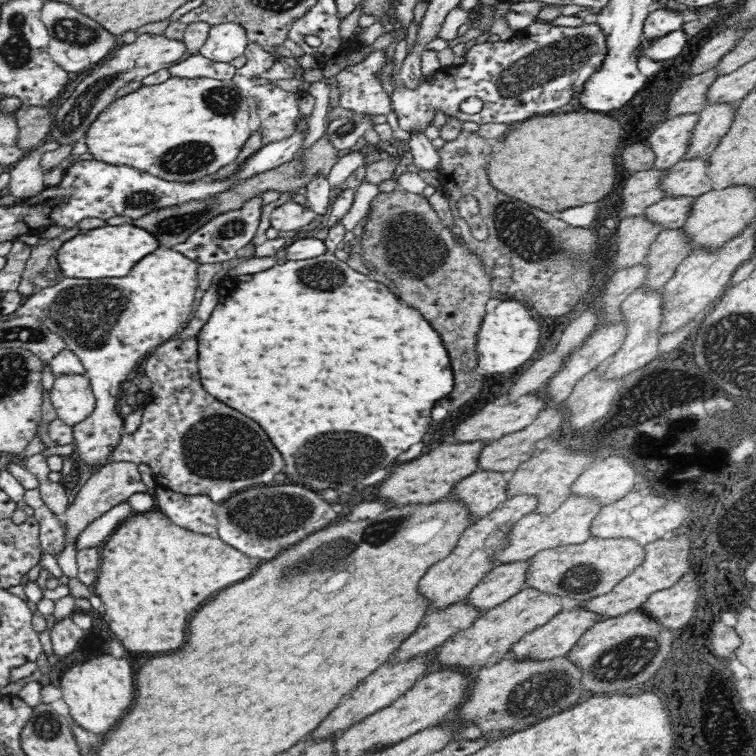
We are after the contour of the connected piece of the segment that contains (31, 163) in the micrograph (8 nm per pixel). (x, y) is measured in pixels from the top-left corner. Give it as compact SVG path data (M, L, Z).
M55 136L48 137L28 156L19 160L16 166L10 170L11 181L7 186L8 191L17 198L28 198L28 196L34 196L34 194L45 190L44 181L47 178L41 158L46 152L57 150L59 146L60 143Z

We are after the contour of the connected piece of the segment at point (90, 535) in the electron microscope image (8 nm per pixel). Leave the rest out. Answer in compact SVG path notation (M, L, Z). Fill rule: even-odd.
M128 502L114 506L80 532L76 544L78 550L84 547L101 546L117 525L133 514Z

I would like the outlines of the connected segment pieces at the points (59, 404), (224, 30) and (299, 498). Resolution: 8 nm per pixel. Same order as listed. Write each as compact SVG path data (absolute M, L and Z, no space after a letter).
M86 374L56 375L50 394L58 418L71 427L86 420L96 404Z
M224 22L210 27L199 53L210 60L228 63L234 57L243 55L248 43L246 30L235 22Z
M272 484L253 486L234 493L217 505L219 538L247 557L274 558L280 550L298 544L312 532L330 526L336 520L336 512L322 494L314 494L303 485Z

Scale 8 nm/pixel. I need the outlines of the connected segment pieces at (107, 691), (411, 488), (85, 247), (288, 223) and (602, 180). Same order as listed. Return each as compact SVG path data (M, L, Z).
M108 654L70 666L59 681L62 698L69 706L69 716L90 733L106 734L130 708L134 696L130 662L120 662Z
M470 441L456 442L450 446L438 446L432 452L420 456L418 460L412 460L408 464L394 468L392 474L378 488L378 498L382 498L380 502L402 506L430 504L448 498L455 484L478 471L478 454L487 444L482 441Z
M130 223L121 225L104 225L89 231L84 230L71 240L64 242L53 261L62 277L73 279L116 279L126 276L130 268L154 252L159 245L152 233Z
M290 199L290 201L272 210L270 214L271 226L279 230L279 232L300 230L300 228L304 228L306 224L310 224L317 215L318 214L311 209L308 202L302 205Z
M578 110L556 116L534 116L512 124L508 134L500 140L504 148L490 153L487 170L489 183L501 193L514 196L546 212L560 212L572 206L598 202L616 184L616 156L620 154L618 152L620 138L622 138L622 126L604 113Z

